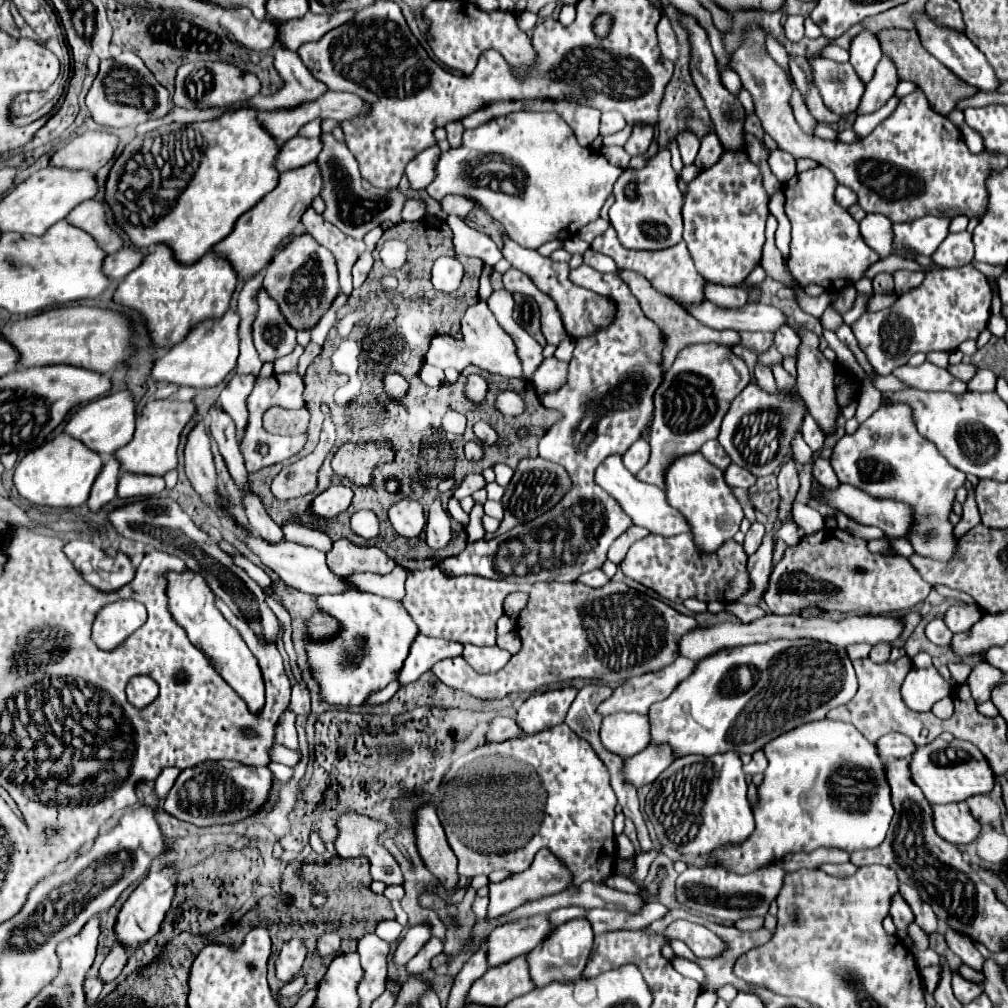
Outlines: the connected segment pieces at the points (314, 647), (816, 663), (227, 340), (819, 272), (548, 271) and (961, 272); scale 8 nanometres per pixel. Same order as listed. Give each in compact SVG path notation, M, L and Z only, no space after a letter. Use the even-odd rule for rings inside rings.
M346 591L316 597L316 609L342 623L342 635L334 635L334 639L326 639L326 643L310 643L310 639L306 639L310 675L318 679L320 701L332 707L356 707L370 691L378 691L396 679L396 673L408 657L410 643L418 635L416 623L400 601L362 591Z
M776 639L746 647L734 647L734 649L722 649L698 663L694 669L694 675L690 679L684 679L670 697L666 697L660 703L654 703L648 711L650 719L650 743L658 745L670 745L674 759L682 755L716 755L726 751L738 751L738 753L754 753L756 749L764 747L778 735L792 731L804 723L824 719L830 709L848 703L856 695L858 683L854 677L852 661L846 655L846 649L834 647L830 643L820 643L812 639ZM746 665L752 671L752 687L748 691L740 689L740 681L736 675L736 669Z
M226 311L216 321L204 321L198 327L192 329L192 333L178 345L174 345L170 351L164 353L164 357L158 357L154 361L154 367L150 371L150 377L154 381L162 383L174 383L178 387L192 387L192 389L208 389L226 379L226 375L236 367L238 359L238 313Z
M822 165L804 173L796 173L790 181L784 183L784 213L792 223L788 267L802 287L816 283L824 289L838 291L844 285L854 285L858 279L862 279L866 267L880 259L864 243L858 223L844 207L834 201L836 185L838 181L834 179L834 173Z
M504 237L502 253L510 261L512 267L530 275L534 285L556 301L556 305L560 309L560 315L562 315L564 329L568 331L570 337L580 339L580 337L586 337L586 335L594 335L594 331L602 331L602 327L606 327L606 323L610 323L610 319L614 317L614 301L612 299L604 299L602 295L598 295L594 291L588 291L584 287L576 287L568 279L568 263L556 263L550 257L542 257L538 251L520 247L518 243L514 243L508 237Z
M972 265L956 269L928 271L924 281L902 293L892 307L878 313L862 315L852 331L858 339L860 349L880 375L890 375L896 367L908 363L908 359L922 351L956 351L966 339L976 339L990 319L992 289L988 279Z

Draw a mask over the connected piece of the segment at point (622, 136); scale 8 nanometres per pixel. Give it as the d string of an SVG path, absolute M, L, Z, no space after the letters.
M624 127L622 131L610 135L610 137L602 137L602 145L624 145L626 139L630 135L630 127Z

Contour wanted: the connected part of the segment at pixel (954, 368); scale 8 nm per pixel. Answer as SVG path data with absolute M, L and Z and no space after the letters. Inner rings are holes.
M958 363L958 365L950 365L948 371L950 371L954 377L958 377L960 381L966 381L966 383L968 383L968 381L976 375L978 367L972 365L972 363Z

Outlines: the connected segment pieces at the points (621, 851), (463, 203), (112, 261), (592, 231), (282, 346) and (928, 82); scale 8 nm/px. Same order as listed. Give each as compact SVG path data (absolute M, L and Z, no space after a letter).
M622 833L616 838L617 842L617 856L624 860L633 859L635 856L635 848L630 839Z
M446 197L446 199L442 199L442 209L448 215L458 215L458 217L466 219L474 209L478 209L478 205L470 203L470 199L466 199L466 197Z
M126 247L120 249L112 255L106 255L104 265L102 265L102 273L108 275L108 279L124 279L132 269L136 269L142 261L142 253L138 249Z
M596 219L596 221L592 221L592 223L588 223L586 227L582 227L580 231L578 231L578 237L580 239L584 239L584 241L588 241L588 243L592 243L592 239L596 237L596 235L600 235L600 233L604 233L606 229L608 229L608 221L604 221L604 219Z
M260 287L256 293L258 313L252 323L254 347L260 353L262 361L276 361L278 357L288 355L296 345L296 331L282 319L278 303L266 295L266 289Z
M884 29L878 31L878 39L882 43L882 51L894 61L894 65L898 67L898 75L904 81L914 81L918 83L918 87L926 93L930 105L934 107L934 111L938 111L940 115L948 115L958 101L972 97L974 93L978 93L978 89L970 87L968 83L962 83L950 69L946 69L938 59L934 59L920 43L916 31L904 31L904 29Z

